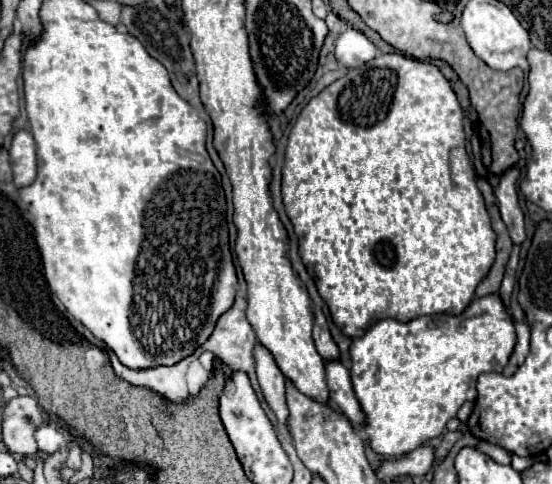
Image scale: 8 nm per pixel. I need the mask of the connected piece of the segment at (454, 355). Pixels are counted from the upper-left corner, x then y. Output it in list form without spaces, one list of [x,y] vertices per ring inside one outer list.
[[[499,294],[475,298],[459,316],[431,314],[407,322],[399,322],[395,318],[377,322],[365,336],[351,344],[351,382],[367,414],[363,430],[369,436],[371,448],[383,458],[397,458],[433,438],[439,438],[445,424],[455,418],[457,410],[465,402],[473,402],[477,398],[477,378],[489,372],[499,374],[507,366],[515,342],[513,318]]]

